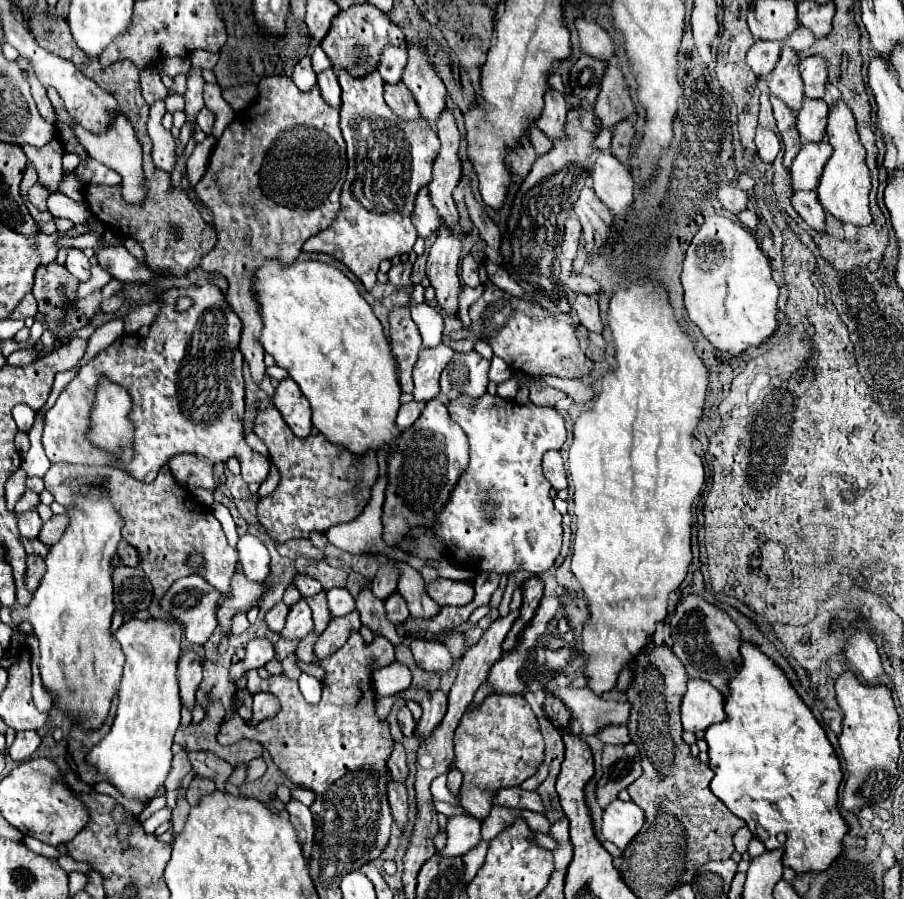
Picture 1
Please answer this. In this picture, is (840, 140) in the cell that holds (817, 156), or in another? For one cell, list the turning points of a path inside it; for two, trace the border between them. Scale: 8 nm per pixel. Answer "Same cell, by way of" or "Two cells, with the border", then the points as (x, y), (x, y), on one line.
Two cells, with the border (816, 189), (818, 187), (823, 169), (825, 168), (827, 161), (831, 158), (831, 155), (833, 154), (833, 148), (831, 147), (829, 140), (825, 137)

